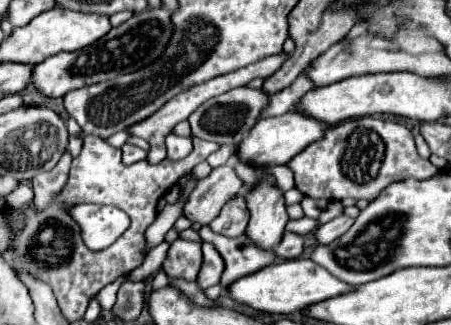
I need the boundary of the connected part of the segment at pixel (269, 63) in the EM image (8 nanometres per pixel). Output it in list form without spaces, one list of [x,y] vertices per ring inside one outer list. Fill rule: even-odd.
[[[281,52],[281,54],[275,54],[275,56],[263,58],[263,60],[259,60],[259,62],[253,62],[253,64],[249,64],[249,66],[245,66],[245,68],[241,68],[241,70],[235,70],[235,72],[229,72],[229,74],[225,74],[225,76],[217,76],[217,78],[213,78],[213,80],[209,80],[209,82],[197,84],[197,86],[193,86],[193,88],[177,94],[175,98],[171,98],[163,108],[159,108],[159,110],[157,110],[155,114],[151,114],[149,118],[145,118],[145,120],[141,120],[141,122],[137,122],[137,124],[131,124],[127,130],[129,130],[131,136],[145,138],[145,140],[151,144],[151,150],[149,150],[149,160],[151,160],[151,162],[161,162],[161,160],[165,158],[165,136],[173,130],[173,126],[175,126],[177,122],[187,120],[193,110],[197,110],[203,102],[207,102],[209,98],[213,98],[213,96],[217,96],[217,94],[223,94],[223,92],[227,92],[227,90],[231,90],[231,88],[237,88],[237,86],[245,86],[249,80],[253,80],[253,78],[257,78],[257,76],[261,76],[261,78],[273,76],[273,74],[283,66],[283,62],[285,62],[287,58],[289,58],[289,54],[287,54],[287,52]]]

